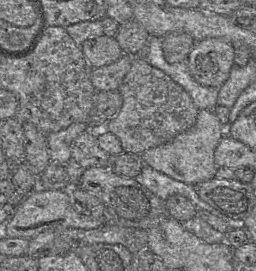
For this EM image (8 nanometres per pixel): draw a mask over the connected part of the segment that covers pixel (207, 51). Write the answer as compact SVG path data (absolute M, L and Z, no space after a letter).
M218 38L196 42L187 57L193 79L208 87L221 87L229 78L233 65L233 45Z

